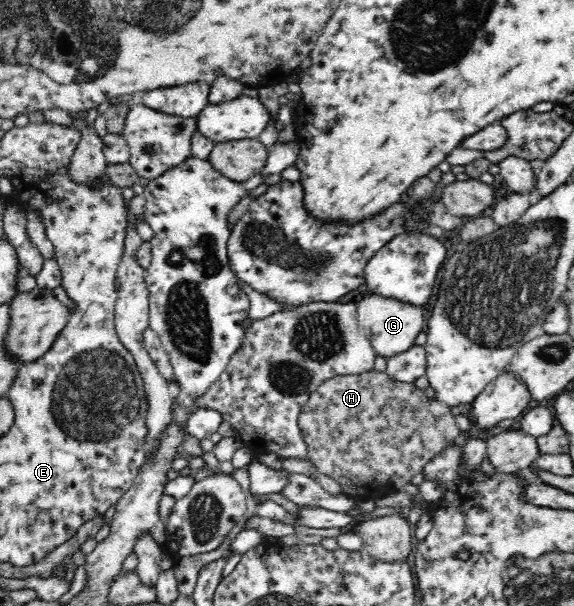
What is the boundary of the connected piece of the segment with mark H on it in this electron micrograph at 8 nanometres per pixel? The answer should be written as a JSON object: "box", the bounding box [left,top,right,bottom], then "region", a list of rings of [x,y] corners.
{"box":[298,369,461,500],"region":[[[373,369],[359,375],[335,376],[323,382],[303,405],[298,426],[306,443],[307,456],[318,471],[337,481],[351,498],[375,500],[403,490],[413,475],[421,473],[431,457],[457,439],[461,429],[453,416],[451,408],[429,399],[424,389],[397,381],[386,371]]]}

